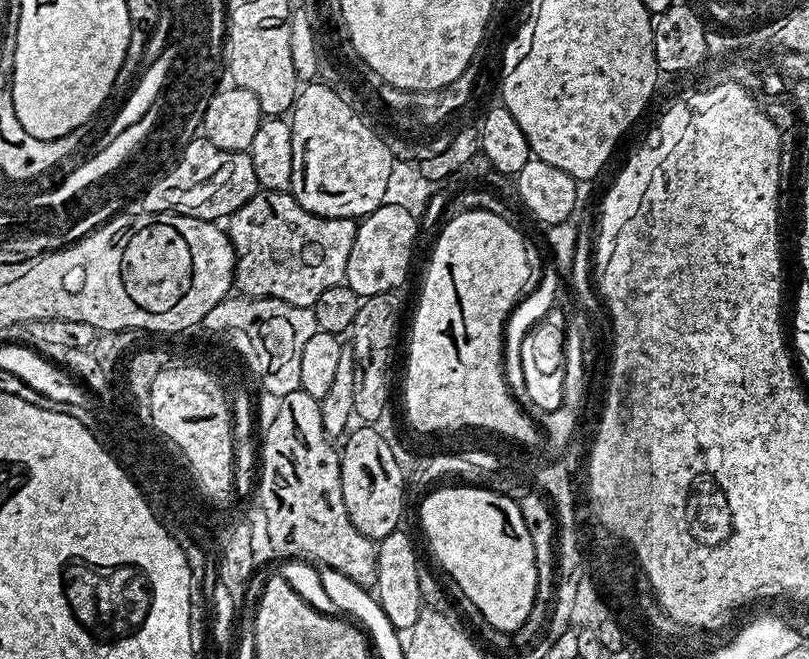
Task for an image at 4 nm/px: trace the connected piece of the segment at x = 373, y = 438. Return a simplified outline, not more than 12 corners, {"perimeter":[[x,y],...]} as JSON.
{"perimeter":[[353,427],[340,452],[350,522],[401,527],[406,477],[389,438]]}

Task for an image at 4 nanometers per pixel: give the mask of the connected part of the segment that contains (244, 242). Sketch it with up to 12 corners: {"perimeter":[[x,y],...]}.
{"perimeter":[[257,192],[226,224],[235,287],[311,308],[356,220]]}

